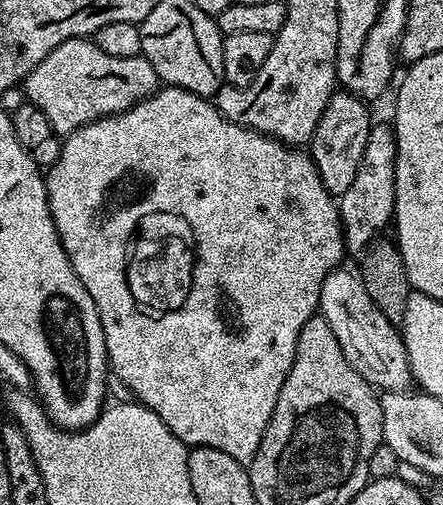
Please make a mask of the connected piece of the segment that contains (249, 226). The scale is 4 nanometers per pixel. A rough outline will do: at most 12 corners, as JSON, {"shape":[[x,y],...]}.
{"shape":[[162,85],[62,139],[109,370],[249,465],[347,254],[313,159]]}

